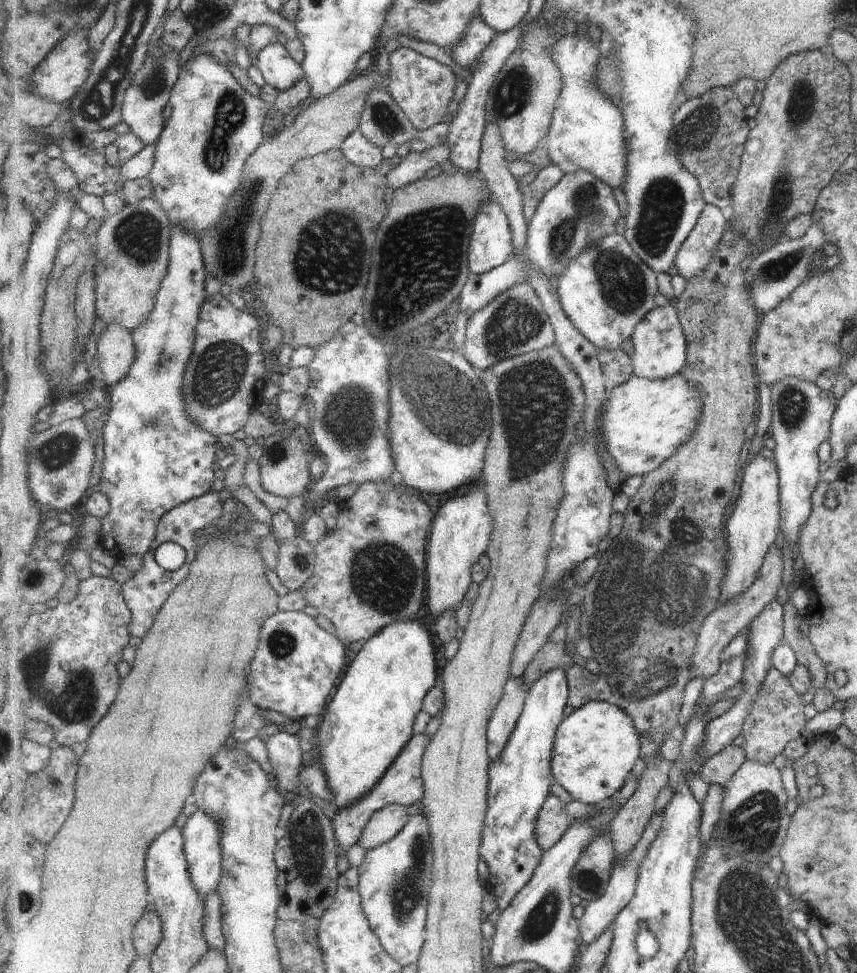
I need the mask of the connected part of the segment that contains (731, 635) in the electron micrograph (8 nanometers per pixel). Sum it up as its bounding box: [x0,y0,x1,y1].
[691,545,783,679]

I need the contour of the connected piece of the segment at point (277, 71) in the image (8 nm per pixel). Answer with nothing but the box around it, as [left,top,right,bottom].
[256,42,305,92]

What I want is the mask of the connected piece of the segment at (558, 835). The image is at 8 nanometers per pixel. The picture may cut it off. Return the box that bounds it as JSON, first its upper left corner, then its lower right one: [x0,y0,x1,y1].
[535,795,571,852]

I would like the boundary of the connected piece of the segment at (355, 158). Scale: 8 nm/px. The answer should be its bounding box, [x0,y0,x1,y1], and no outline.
[340,130,385,168]

